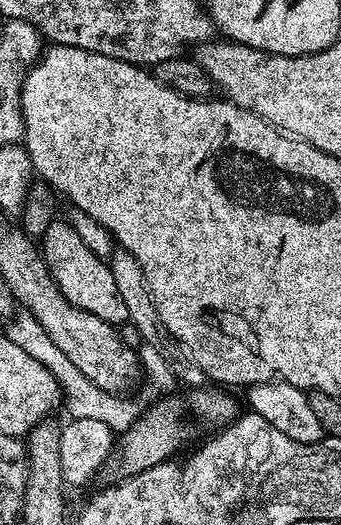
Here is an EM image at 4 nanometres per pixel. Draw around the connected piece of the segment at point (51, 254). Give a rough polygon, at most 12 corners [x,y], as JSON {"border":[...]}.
{"border":[[54,218],[39,237],[71,306],[114,326],[127,306],[108,263]]}

